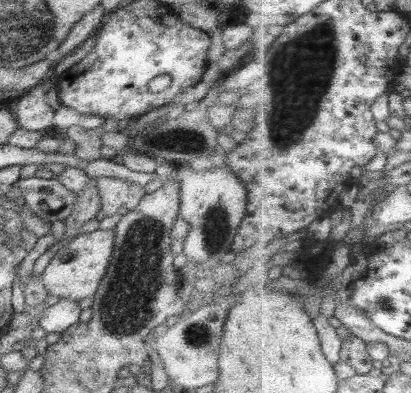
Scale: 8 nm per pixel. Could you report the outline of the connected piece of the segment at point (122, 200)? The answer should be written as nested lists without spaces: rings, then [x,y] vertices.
[[[100,177],[96,178],[96,185],[100,189],[102,212],[117,219],[134,210],[146,194],[143,186],[128,180]]]

